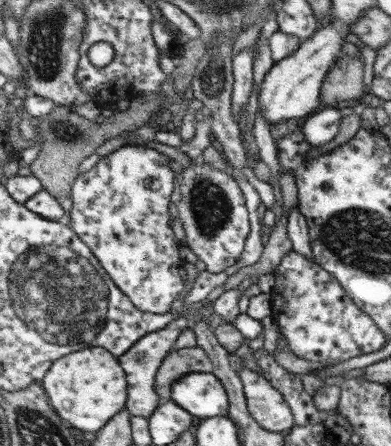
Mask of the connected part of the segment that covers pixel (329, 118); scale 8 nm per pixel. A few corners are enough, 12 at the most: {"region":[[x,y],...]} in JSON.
{"region":[[338,106],[315,110],[300,124],[312,147],[338,132]]}

